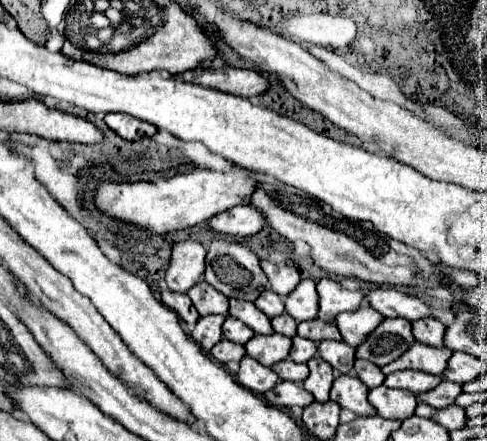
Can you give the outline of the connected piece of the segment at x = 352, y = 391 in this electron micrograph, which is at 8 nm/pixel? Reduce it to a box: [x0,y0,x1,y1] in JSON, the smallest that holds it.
[331,375,377,415]

